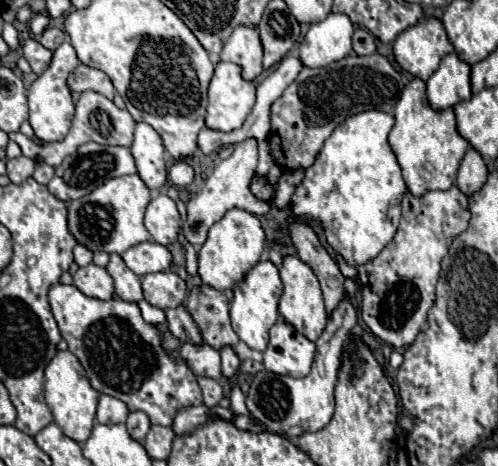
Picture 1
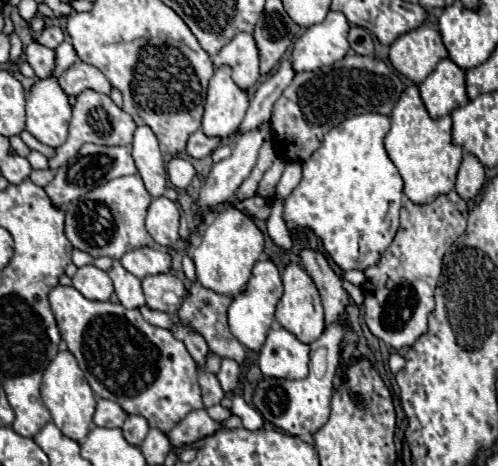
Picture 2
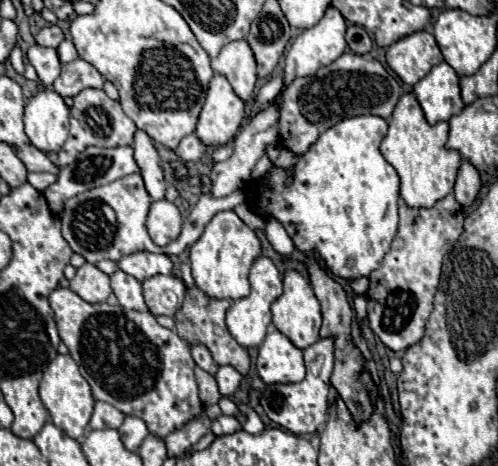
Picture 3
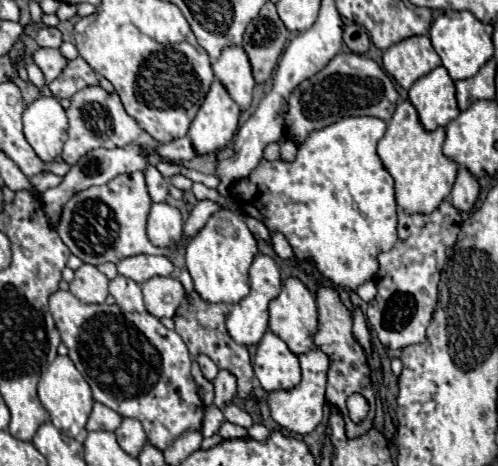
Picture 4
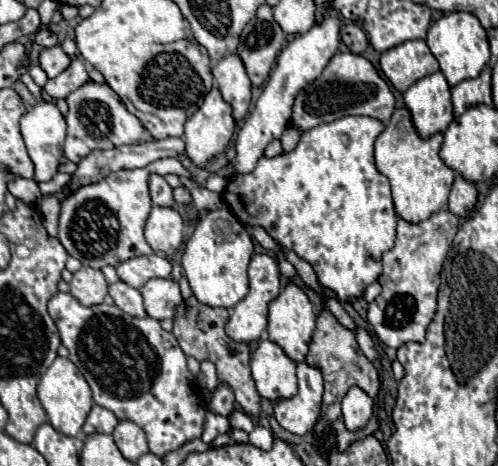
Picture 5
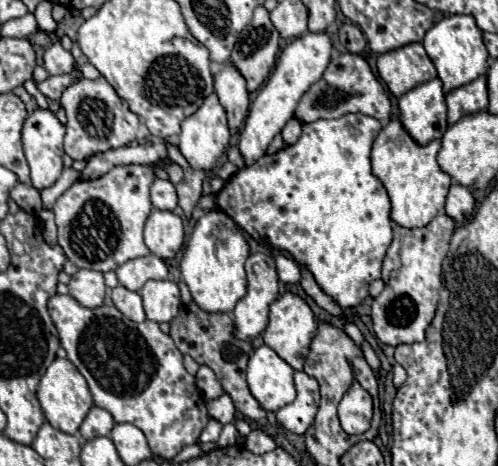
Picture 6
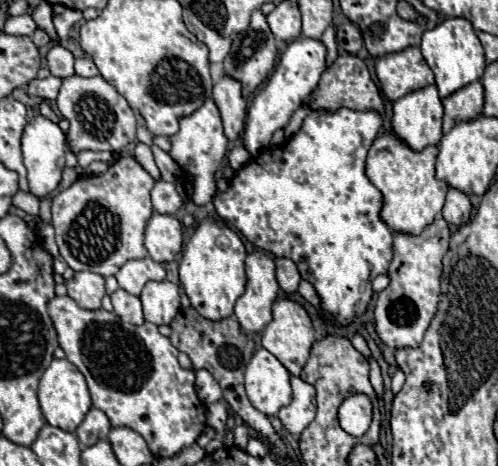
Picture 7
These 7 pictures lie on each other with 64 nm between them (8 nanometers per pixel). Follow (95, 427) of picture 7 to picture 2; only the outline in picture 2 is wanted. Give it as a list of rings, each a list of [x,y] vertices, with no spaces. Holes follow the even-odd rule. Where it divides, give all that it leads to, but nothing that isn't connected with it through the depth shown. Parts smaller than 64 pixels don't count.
[[[98,400],[94,424],[100,428],[120,428],[126,420],[126,412],[112,400]]]

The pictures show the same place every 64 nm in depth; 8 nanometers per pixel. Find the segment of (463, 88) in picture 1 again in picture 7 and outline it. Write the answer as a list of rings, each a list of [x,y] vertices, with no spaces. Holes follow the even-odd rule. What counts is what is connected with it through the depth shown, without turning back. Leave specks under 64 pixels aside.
[[[436,86],[402,96],[394,102],[392,112],[392,134],[414,152],[440,142],[444,108]]]

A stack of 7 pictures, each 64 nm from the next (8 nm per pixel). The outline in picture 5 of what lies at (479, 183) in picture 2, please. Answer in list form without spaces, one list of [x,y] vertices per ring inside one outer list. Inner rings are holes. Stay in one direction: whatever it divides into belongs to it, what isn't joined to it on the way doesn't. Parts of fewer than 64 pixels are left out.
[[[456,176],[448,196],[448,210],[460,218],[470,216],[476,206],[476,196],[478,196],[476,188],[470,182],[466,182],[462,176]]]

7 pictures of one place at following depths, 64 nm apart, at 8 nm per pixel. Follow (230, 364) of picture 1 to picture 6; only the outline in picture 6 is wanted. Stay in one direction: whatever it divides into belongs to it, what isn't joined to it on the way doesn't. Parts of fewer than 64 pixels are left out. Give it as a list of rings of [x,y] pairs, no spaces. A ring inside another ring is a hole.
[[[222,394],[222,396],[216,398],[216,400],[210,400],[206,406],[208,406],[210,418],[218,420],[220,424],[228,424],[228,422],[234,420],[236,408],[234,408],[234,404],[232,404],[232,400],[230,400],[228,394]]]

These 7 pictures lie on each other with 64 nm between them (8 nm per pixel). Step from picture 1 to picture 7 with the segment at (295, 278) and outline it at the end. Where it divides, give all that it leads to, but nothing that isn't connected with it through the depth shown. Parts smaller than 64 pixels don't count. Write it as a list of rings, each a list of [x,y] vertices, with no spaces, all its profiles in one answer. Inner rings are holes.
[[[288,298],[274,302],[272,316],[274,316],[272,322],[262,332],[262,348],[266,348],[270,354],[274,354],[292,376],[298,376],[300,370],[304,368],[304,364],[306,364],[308,356],[310,356],[310,348],[312,348],[312,344],[316,340],[312,320],[310,320],[308,312],[300,304],[288,300]]]

